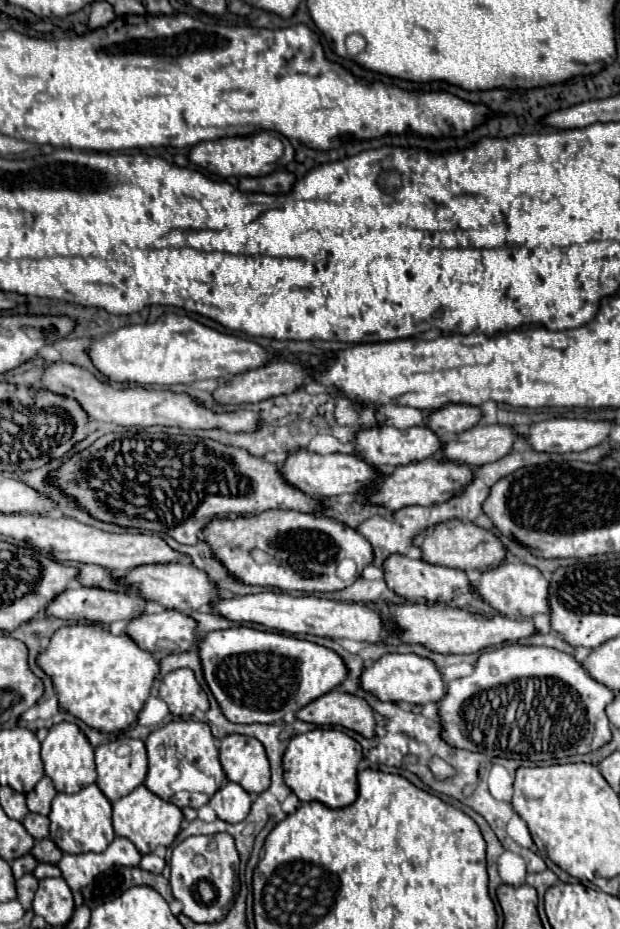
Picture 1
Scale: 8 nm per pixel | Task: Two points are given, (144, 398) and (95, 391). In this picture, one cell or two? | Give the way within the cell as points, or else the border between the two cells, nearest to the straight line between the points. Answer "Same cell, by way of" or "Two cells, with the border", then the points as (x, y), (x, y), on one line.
Same cell, by way of (120, 398)

